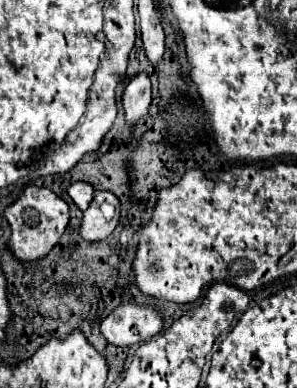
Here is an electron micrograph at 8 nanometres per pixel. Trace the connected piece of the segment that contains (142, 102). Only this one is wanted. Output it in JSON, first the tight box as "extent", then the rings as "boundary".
{"extent":[122,71,152,125],"boundary":[[[146,71],[136,73],[130,83],[124,89],[122,95],[122,105],[124,105],[124,113],[126,113],[126,121],[130,125],[134,125],[140,117],[148,115],[148,107],[150,107],[152,95],[150,95],[150,79]]]}

